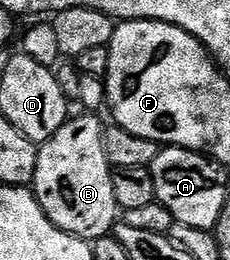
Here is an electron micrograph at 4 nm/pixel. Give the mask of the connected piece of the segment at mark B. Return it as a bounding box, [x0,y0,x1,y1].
[32,114,120,241]

